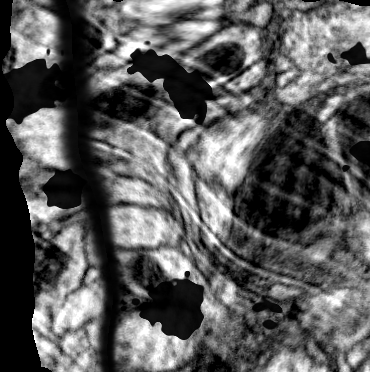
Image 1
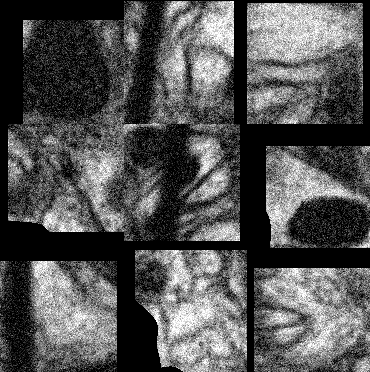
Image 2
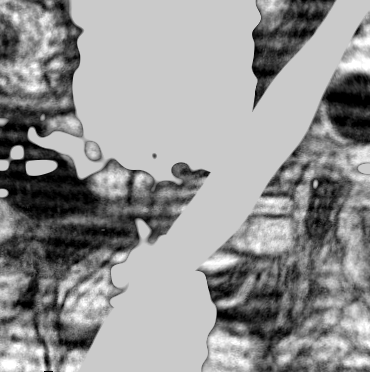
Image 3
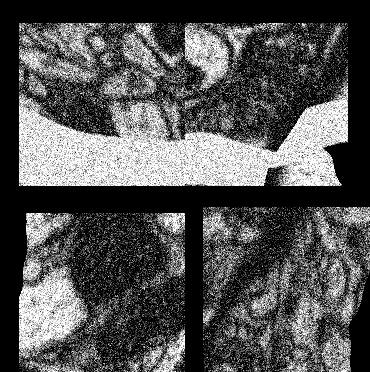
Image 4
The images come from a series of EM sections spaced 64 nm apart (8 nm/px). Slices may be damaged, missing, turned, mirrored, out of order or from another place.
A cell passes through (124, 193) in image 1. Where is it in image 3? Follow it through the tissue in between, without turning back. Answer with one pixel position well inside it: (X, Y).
(280, 205)

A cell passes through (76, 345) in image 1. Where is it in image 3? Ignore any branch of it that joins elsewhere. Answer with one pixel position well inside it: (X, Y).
(358, 361)

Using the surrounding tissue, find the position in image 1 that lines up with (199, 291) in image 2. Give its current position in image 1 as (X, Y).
(86, 283)

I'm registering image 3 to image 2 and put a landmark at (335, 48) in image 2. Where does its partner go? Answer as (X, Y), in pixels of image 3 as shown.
(337, 180)

